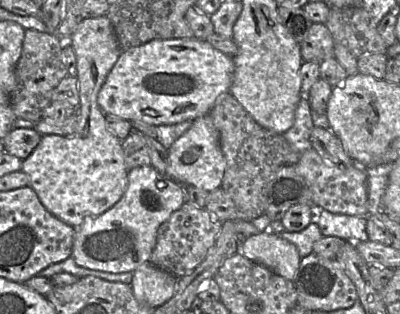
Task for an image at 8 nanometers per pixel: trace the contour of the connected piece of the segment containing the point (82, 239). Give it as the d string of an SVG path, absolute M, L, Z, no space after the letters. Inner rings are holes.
M151 165L141 166L141 167L136 167L131 169L128 173L128 185L120 200L115 205L113 205L110 209L105 211L103 214L96 217L86 218L83 224L77 229L77 232L74 237L73 249L72 249L73 259L79 266L93 269L93 270L100 270L109 273L134 272L142 264L149 262L151 254L157 243L157 234L158 234L159 227L161 226L161 224L167 221L171 216L171 214L174 211L178 210L185 203L185 201L186 201L186 194L184 190L184 185L178 183L175 180L170 179L167 176L162 175L153 166Z

